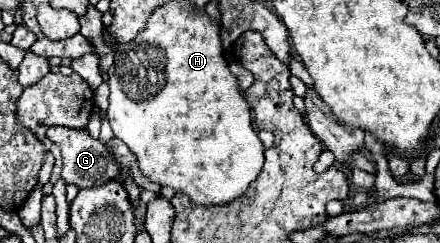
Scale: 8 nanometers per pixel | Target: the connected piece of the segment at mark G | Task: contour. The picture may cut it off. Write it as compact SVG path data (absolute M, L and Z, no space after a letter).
M53 125L53 127L49 127L47 137L61 147L61 153L63 153L61 177L67 183L75 183L79 187L93 187L93 185L107 183L109 179L117 179L117 173L119 173L117 163L113 161L111 153L105 149L105 145L99 139L91 137L87 129L71 129L71 127Z

